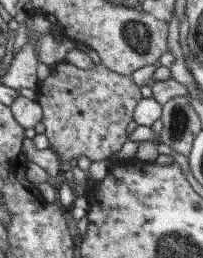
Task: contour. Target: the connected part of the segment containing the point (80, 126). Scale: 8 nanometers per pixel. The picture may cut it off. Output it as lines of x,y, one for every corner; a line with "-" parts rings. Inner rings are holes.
66,62
55,66
55,70
40,83
35,100
43,111
42,122
45,125
44,134
48,138
49,148
53,146
58,150
63,161
78,156
87,156
92,161
100,161
111,159
128,141
127,124
134,120
134,110
141,99
140,86
133,81
131,75
117,74
102,64
96,65
93,69
83,70

